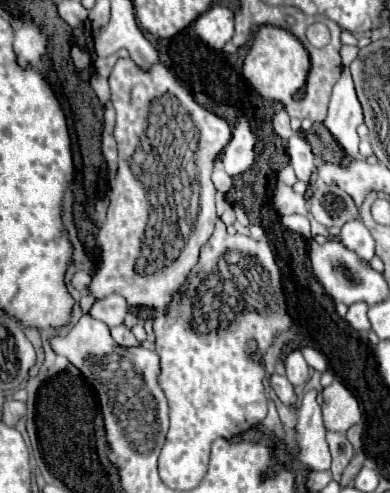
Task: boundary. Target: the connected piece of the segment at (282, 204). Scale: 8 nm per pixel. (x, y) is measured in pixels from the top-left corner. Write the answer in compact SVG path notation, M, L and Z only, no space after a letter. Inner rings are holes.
M277 182L277 186L273 188L273 204L279 214L309 214L305 196L297 194L283 182Z

